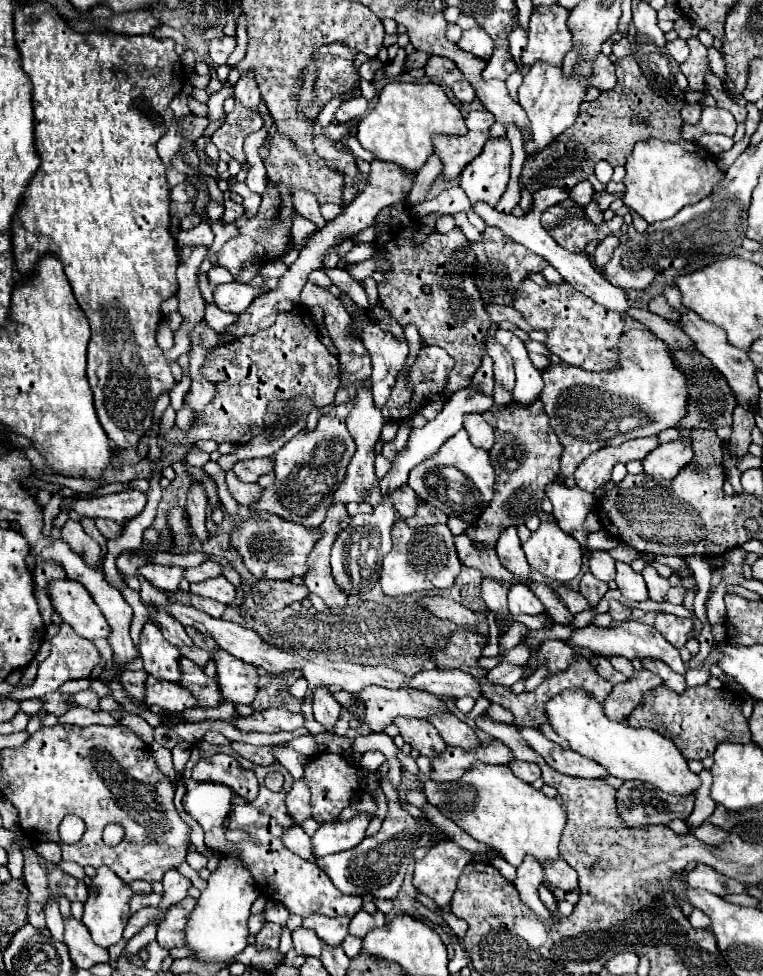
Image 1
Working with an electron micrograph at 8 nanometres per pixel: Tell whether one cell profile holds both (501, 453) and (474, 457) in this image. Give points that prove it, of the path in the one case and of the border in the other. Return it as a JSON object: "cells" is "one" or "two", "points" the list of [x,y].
{"cells":"two","points":[[472,523],[480,518],[482,512],[490,505],[495,494],[495,468],[492,466],[489,451]]}

